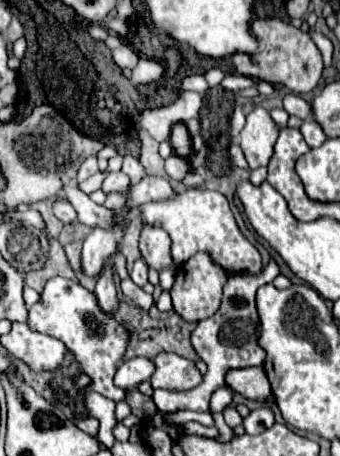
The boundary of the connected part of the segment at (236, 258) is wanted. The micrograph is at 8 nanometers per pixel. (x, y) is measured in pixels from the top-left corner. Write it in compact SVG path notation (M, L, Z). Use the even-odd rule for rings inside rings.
M190 188L176 198L162 202L148 202L142 206L144 224L162 226L172 238L172 258L176 266L182 266L196 252L206 252L212 262L224 268L228 274L258 274L262 270L262 258L258 250L242 236L234 216L230 212L226 196L202 188Z

